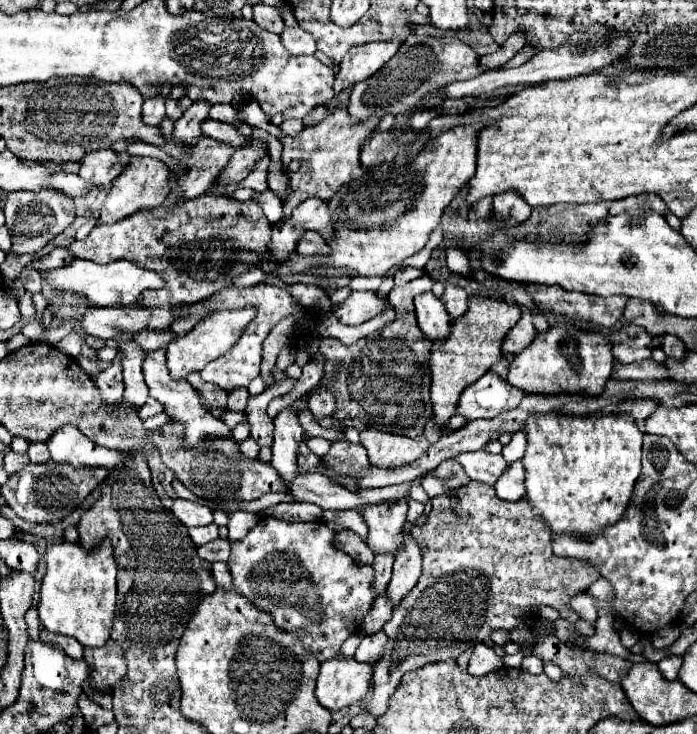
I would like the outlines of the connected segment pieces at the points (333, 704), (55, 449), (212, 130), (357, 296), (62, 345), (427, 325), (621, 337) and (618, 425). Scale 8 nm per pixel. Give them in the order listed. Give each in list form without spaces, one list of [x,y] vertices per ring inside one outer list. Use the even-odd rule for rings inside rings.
[[[333,657],[333,659],[321,663],[315,695],[317,695],[319,703],[331,711],[349,707],[353,703],[361,703],[371,685],[371,675],[373,675],[371,663],[361,663],[355,657]]]
[[[63,425],[53,433],[53,439],[47,441],[53,461],[57,463],[71,463],[73,467],[119,467],[125,463],[123,455],[115,449],[105,449],[85,435],[79,433],[73,425]]]
[[[205,119],[201,123],[201,131],[203,131],[203,135],[213,137],[213,139],[217,139],[221,143],[227,143],[227,145],[237,145],[237,147],[249,145],[249,139],[243,137],[243,135],[237,135],[235,127],[229,125],[229,123],[219,123],[219,121],[213,121],[213,119]]]
[[[353,291],[349,297],[337,305],[333,315],[343,325],[361,325],[381,313],[385,309],[385,303],[381,303],[373,291]]]
[[[69,333],[67,337],[63,337],[59,343],[57,343],[57,349],[61,349],[65,355],[69,357],[79,357],[81,353],[81,337],[77,333]]]
[[[431,291],[421,293],[415,297],[415,313],[417,313],[417,323],[419,329],[431,339],[445,339],[449,335],[449,323],[451,317],[447,309],[443,307],[441,299],[437,299]]]
[[[625,325],[617,335],[609,337],[613,347],[613,357],[621,363],[633,363],[651,357],[653,335],[645,333],[639,325]]]
[[[537,413],[523,425],[527,451],[523,455],[527,499],[553,533],[595,535],[623,517],[633,485],[641,473],[643,431],[629,413],[579,417]]]

